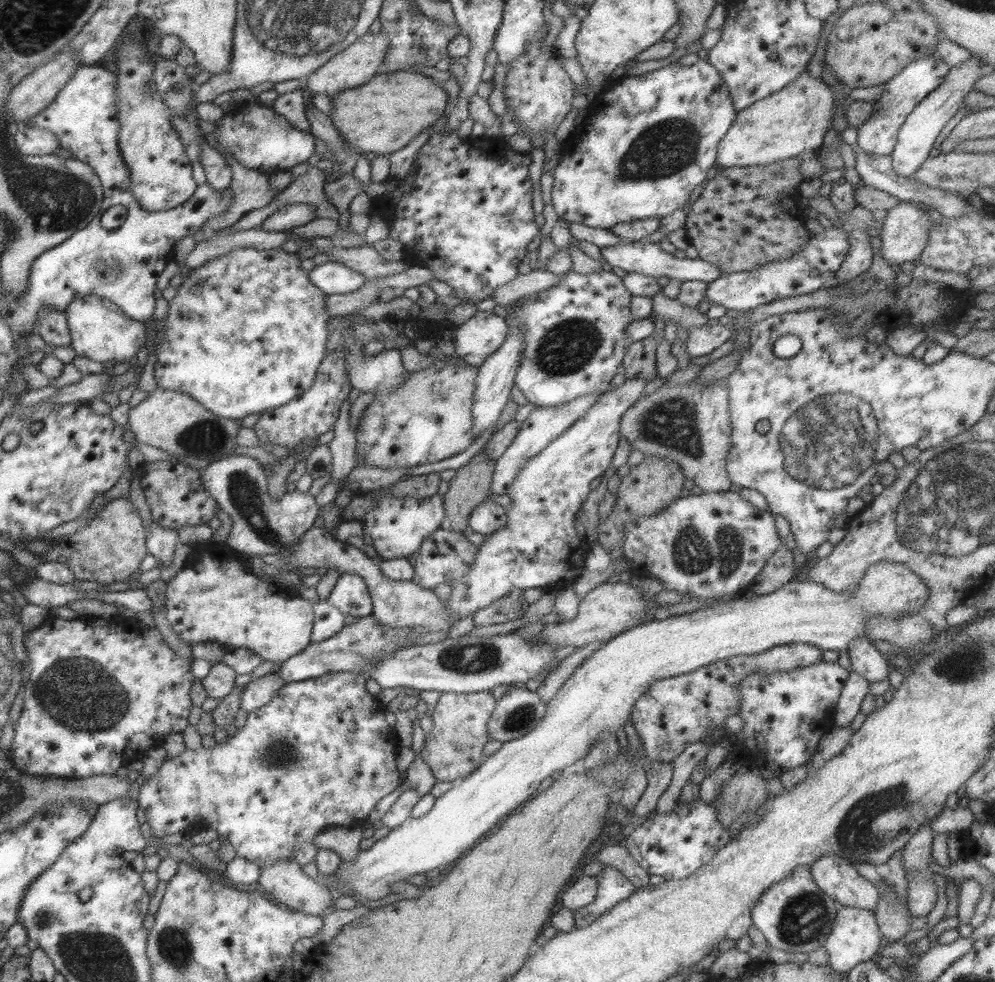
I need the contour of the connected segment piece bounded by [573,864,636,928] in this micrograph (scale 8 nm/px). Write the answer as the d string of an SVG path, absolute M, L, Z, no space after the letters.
M603 864L600 872L593 877L595 877L595 883L597 883L595 898L583 908L573 911L574 928L586 927L610 908L613 908L619 901L633 894L636 889L636 886L633 886L613 866Z

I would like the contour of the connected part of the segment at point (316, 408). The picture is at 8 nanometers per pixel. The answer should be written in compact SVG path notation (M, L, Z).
M338 346L323 358L318 370L315 371L313 384L305 392L299 393L291 400L287 400L285 404L281 404L281 406L267 408L259 414L259 418L251 426L258 438L257 446L267 452L274 444L291 449L301 439L307 439L307 437L309 439L317 438L323 436L328 430L333 430L339 409L352 389L349 381L347 381L345 371L348 370L348 367L343 354L345 354L345 351Z

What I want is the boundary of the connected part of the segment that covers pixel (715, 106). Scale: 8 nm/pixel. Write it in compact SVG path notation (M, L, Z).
M698 59L695 64L687 66L669 64L651 72L646 72L640 76L622 76L618 77L609 87L602 90L596 99L590 102L587 108L588 113L585 117L585 124L581 128L581 138L575 140L575 152L573 146L561 150L558 165L552 172L551 202L553 210L558 218L568 222L575 222L589 226L590 228L609 229L615 224L632 222L633 220L643 220L657 218L660 220L670 215L677 209L683 209L692 201L693 196L698 192L701 185L705 182L707 169L716 165L716 149L718 143L723 139L723 135L735 121L736 111L732 106L732 99L729 95L727 86L721 79L719 72L715 70L707 61Z

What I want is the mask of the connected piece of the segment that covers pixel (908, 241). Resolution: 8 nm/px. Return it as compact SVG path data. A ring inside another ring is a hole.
M900 201L887 211L880 235L881 258L891 267L916 262L927 243L930 217L917 202Z

